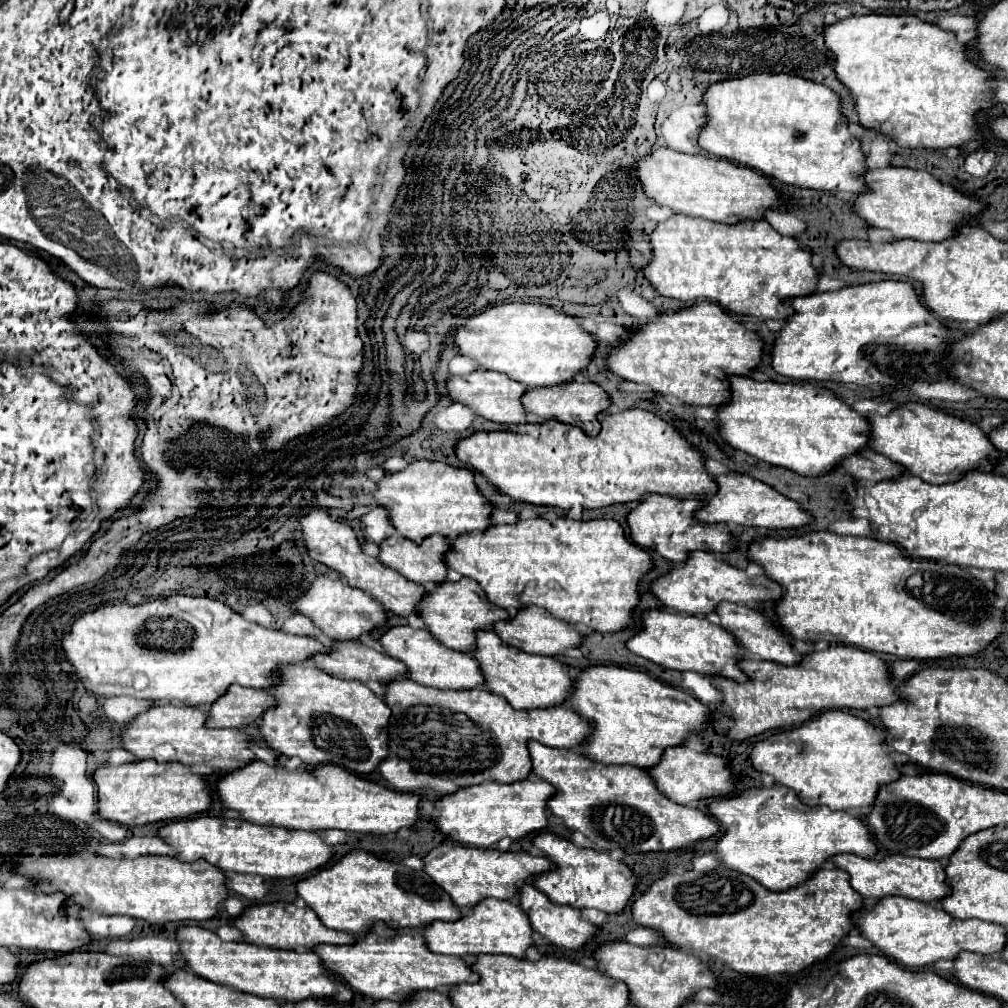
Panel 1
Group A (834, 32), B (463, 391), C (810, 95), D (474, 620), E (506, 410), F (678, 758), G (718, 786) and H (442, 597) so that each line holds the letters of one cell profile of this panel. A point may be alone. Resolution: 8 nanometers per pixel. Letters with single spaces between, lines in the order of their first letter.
A
B E
C
D H
F G

